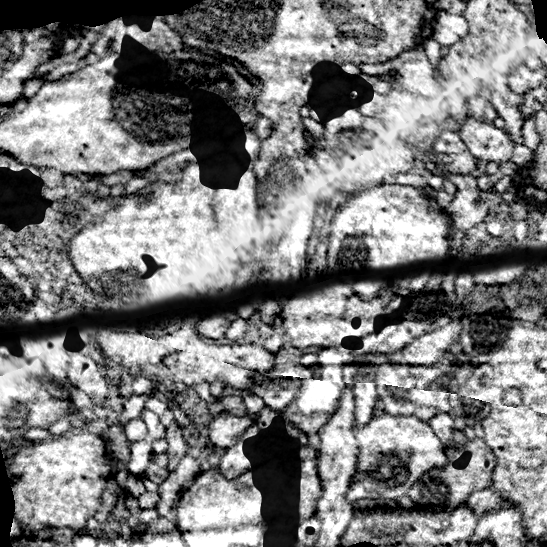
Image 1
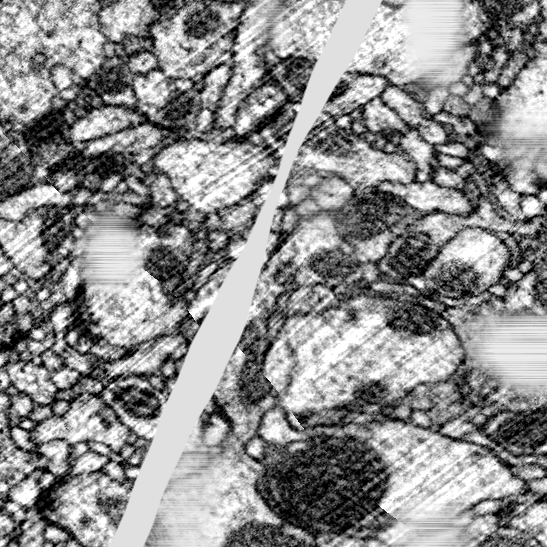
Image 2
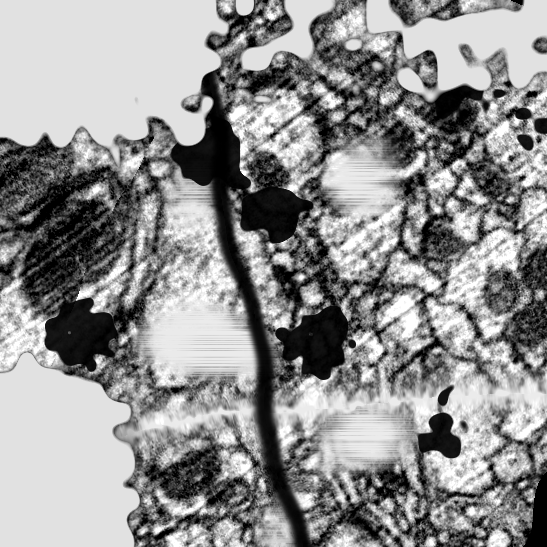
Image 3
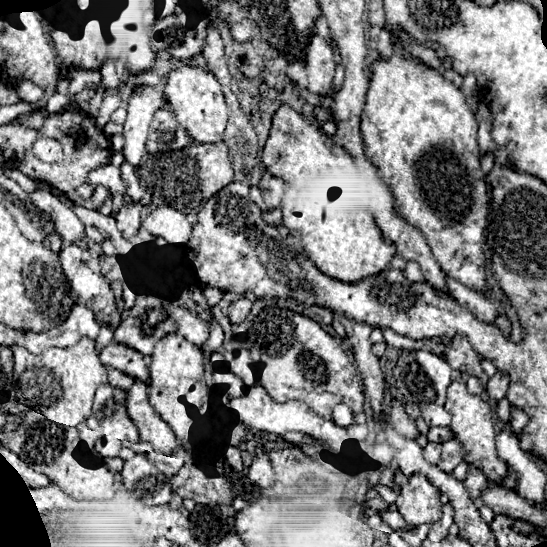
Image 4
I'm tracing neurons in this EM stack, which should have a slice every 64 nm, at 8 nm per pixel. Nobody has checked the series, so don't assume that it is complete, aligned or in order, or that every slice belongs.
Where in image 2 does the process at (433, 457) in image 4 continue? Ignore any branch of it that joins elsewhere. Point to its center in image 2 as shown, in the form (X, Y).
(66, 378)

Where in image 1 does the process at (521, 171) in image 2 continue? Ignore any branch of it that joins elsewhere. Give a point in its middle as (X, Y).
(60, 426)

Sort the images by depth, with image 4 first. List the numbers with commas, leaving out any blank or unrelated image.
4, 3, 1, 2

